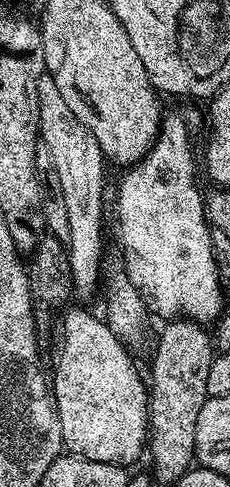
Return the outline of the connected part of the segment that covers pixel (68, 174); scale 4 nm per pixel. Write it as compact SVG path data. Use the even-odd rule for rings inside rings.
M44 74L41 76L38 85L39 91L39 142L47 155L50 164L59 176L60 187L63 190L63 199L67 208L68 227L70 228L70 238L67 241L69 252L69 267L73 277L73 288L78 295L89 294L97 286L97 281L102 281L103 270L101 274L101 216L105 212L105 166L107 159L102 154L95 136L79 120L75 120L75 112L67 108L67 100L63 100L63 95L59 92L55 82Z

